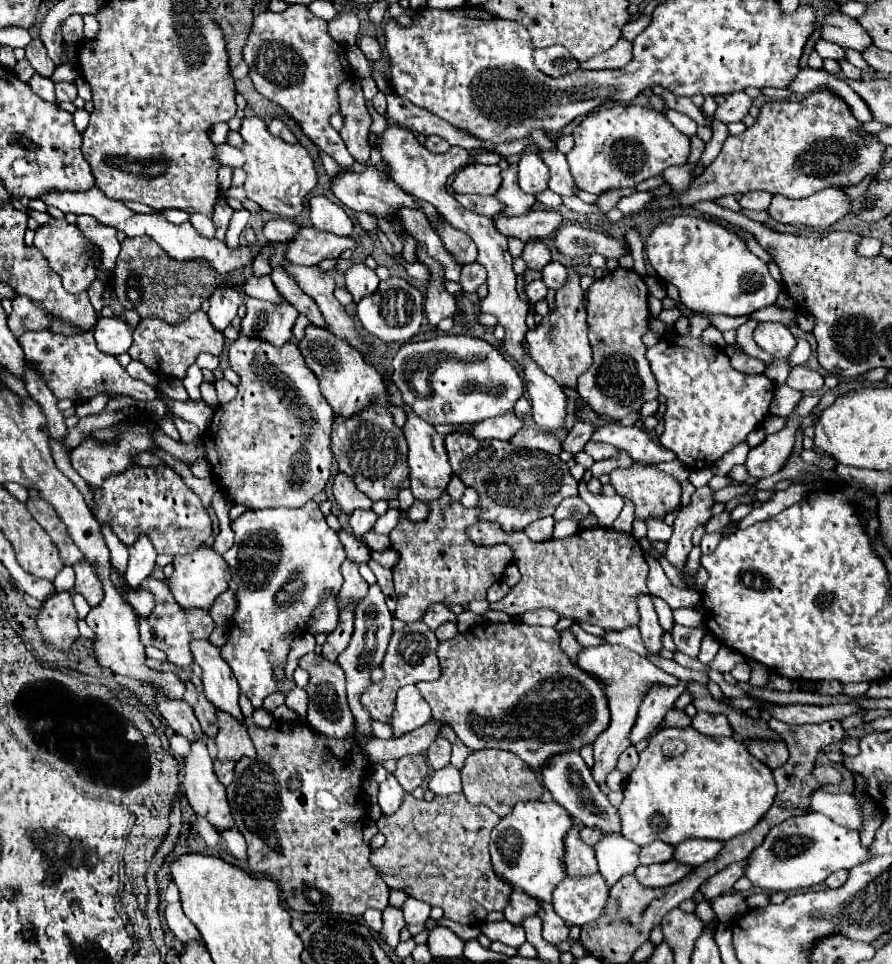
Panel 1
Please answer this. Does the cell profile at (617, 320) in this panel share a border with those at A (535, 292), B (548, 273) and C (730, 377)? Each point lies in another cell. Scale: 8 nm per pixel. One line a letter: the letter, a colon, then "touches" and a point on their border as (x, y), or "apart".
A: apart
B: apart
C: touches (651, 371)

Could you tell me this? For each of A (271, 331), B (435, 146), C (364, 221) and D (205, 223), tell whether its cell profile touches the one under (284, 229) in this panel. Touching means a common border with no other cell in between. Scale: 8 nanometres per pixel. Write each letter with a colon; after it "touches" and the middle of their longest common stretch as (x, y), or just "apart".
A: apart
B: apart
C: apart
D: apart

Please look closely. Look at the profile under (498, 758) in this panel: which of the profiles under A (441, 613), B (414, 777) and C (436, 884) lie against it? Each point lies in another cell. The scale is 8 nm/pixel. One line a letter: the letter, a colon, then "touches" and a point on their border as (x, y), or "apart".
A: apart
B: apart
C: touches (480, 804)

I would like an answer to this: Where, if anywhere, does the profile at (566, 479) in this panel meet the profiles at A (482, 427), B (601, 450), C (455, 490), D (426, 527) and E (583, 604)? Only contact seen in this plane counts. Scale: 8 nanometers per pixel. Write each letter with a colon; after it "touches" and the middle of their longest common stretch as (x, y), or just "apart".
A: touches (484, 440)
B: apart
C: touches (461, 479)
D: touches (479, 513)
E: touches (501, 525)

